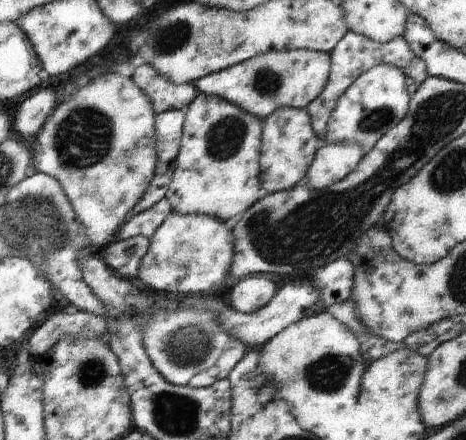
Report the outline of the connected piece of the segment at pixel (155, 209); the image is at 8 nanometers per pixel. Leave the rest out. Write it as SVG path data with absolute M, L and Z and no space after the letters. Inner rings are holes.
M165 196L151 208L133 215L125 224L121 225L118 230L119 234L115 238L124 241L137 235L143 235L145 238L150 239L163 220L167 218L167 215L172 212L170 202Z

